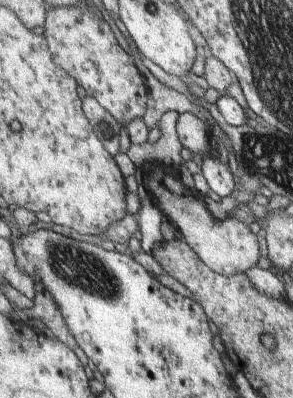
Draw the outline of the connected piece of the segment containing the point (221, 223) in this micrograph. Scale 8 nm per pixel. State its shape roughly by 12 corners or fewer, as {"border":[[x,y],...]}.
{"border":[[157,165],[151,198],[211,268],[247,273],[261,242],[234,216],[217,220],[176,166]]}

